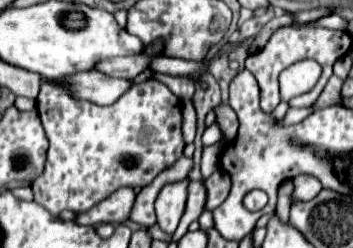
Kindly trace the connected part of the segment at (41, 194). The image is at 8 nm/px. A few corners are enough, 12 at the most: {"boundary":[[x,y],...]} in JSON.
{"boundary":[[44,79],[34,201],[86,213],[184,153],[158,79],[106,107]]}

